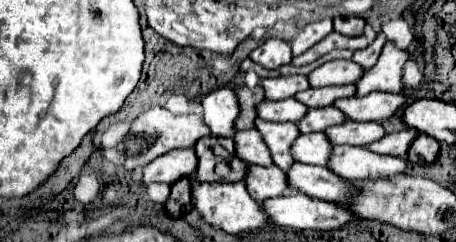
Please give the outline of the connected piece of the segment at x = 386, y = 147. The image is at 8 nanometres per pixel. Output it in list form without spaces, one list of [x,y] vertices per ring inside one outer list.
[[[403,130],[403,132],[393,132],[385,134],[385,138],[371,142],[367,150],[377,152],[377,154],[389,154],[389,156],[399,156],[405,158],[405,150],[409,148],[409,142],[413,140],[413,134],[419,134],[417,130]]]

